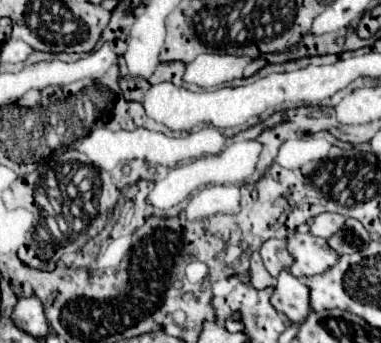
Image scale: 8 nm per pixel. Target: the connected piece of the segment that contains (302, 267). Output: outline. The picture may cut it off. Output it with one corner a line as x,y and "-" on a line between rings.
295,233
287,239
287,251
293,255
295,263
289,273
295,277
311,277
327,271
337,263
337,253
329,249
323,237
315,237
313,233

